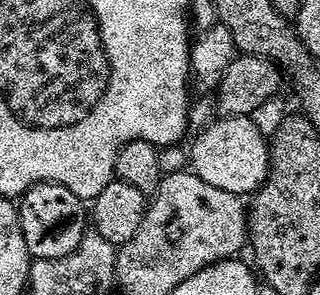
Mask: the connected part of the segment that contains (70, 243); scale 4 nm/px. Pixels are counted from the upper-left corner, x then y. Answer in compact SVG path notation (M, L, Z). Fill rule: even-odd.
M38 181L21 194L17 208L21 235L25 235L25 247L29 247L32 258L61 259L77 248L89 232L89 209L84 198L73 195L64 185Z

